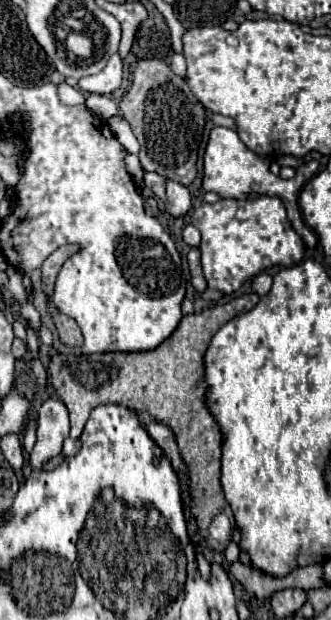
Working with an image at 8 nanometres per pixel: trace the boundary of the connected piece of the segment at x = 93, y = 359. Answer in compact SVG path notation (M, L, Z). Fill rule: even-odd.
M246 293L234 297L224 305L216 305L202 313L184 315L176 331L160 343L156 349L138 353L94 353L94 355L60 355L56 353L48 363L50 383L58 397L66 403L70 411L70 437L78 439L90 411L102 403L118 403L122 407L134 409L138 413L150 413L156 421L172 427L178 449L190 471L190 495L192 513L206 541L218 551L222 545L212 541L208 535L210 521L216 513L222 513L226 499L220 487L220 427L208 409L208 385L204 379L204 355L210 345L210 337L230 319L234 319L244 309L252 309L260 301L258 293Z

